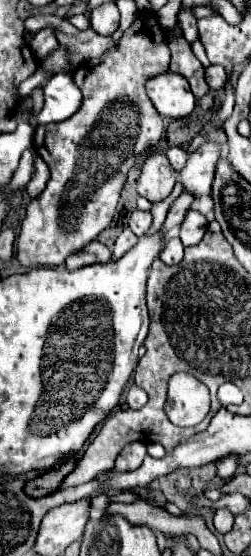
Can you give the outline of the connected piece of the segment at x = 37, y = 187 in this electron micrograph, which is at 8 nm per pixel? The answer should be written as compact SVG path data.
M39 156L33 158L33 166L35 166L35 172L33 172L33 176L31 176L29 184L27 184L27 194L31 198L37 198L43 192L47 180L49 180L49 168L43 162L43 158L39 158Z

